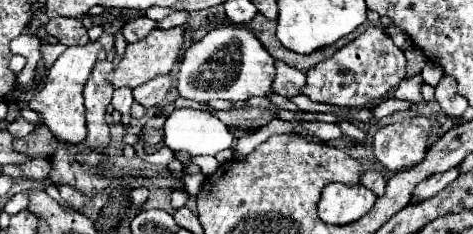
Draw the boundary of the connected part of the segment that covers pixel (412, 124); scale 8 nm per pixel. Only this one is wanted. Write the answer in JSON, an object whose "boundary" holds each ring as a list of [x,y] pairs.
{"boundary":[[[420,113],[406,117],[400,123],[378,127],[374,135],[374,157],[390,173],[410,169],[424,159],[430,135],[432,119]]]}

